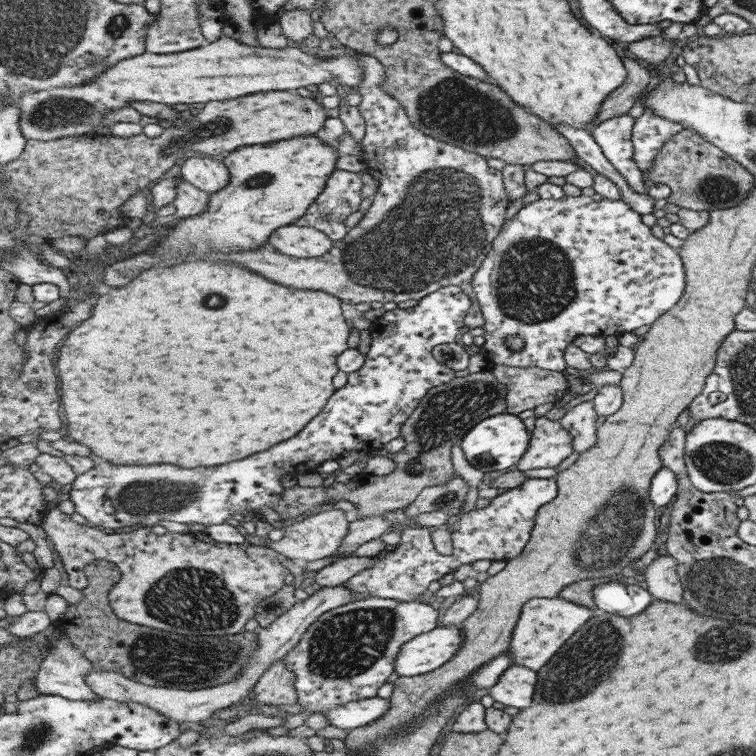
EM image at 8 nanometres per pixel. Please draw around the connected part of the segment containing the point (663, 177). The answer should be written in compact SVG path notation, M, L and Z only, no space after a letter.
M681 129L665 141L652 158L645 178L669 187L670 194L662 203L675 204L679 208L692 211L721 211L737 206L752 189L753 176L720 148L707 142L695 132Z

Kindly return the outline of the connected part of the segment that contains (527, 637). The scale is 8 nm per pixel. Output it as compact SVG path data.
M539 597L524 604L518 626L514 629L511 640L511 657L513 665L527 665L537 672L547 664L572 636L591 620L597 612L592 608L577 604L575 601L559 597Z

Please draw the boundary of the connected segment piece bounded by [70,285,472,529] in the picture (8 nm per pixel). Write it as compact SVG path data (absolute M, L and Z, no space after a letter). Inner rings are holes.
M459 285L440 288L422 298L417 306L411 309L393 309L382 317L373 320L370 326L372 347L366 354L365 364L354 373L348 375L345 386L337 389L327 408L299 432L297 438L287 440L285 444L277 444L269 452L259 452L239 462L215 466L215 468L179 468L173 464L155 464L155 466L121 466L111 462L98 461L95 468L85 474L78 475L72 483L70 500L75 503L77 513L99 528L121 528L123 526L151 527L159 525L161 520L173 521L184 525L200 524L205 527L225 524L229 518L239 519L251 511L258 521L259 509L266 506L275 510L287 490L281 480L289 474L291 477L301 476L305 472L315 471L319 464L327 460L337 460L348 450L371 452L383 448L387 442L402 436L402 428L406 420L414 414L416 408L426 398L428 392L435 387L448 388L451 380L460 374L453 368L438 361L434 357L434 348L440 344L460 342L459 330L465 326L465 316L471 308L471 298Z

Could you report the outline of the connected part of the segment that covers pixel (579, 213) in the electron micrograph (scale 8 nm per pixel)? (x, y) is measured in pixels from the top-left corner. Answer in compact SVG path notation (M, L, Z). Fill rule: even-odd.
M579 195L577 197L564 196L559 200L540 198L523 206L513 218L507 221L506 227L495 239L494 248L475 273L473 282L480 308L486 318L486 323L483 326L485 342L482 346L482 352L488 362L494 366L499 364L517 367L539 367L563 373L563 370L568 366L565 357L566 348L573 344L578 335L605 336L629 332L640 326L649 326L654 320L661 318L667 311L677 306L684 289L684 270L677 249L669 248L667 243L661 242L659 238L653 238L651 232L649 232L649 227L639 222L639 216L629 216L629 214L635 214L635 212L629 210L629 207L625 206L625 203L620 199L603 198L596 202L591 197ZM507 336L521 336L525 340L525 346L523 346L525 350L523 352L509 350L507 344L505 344Z

